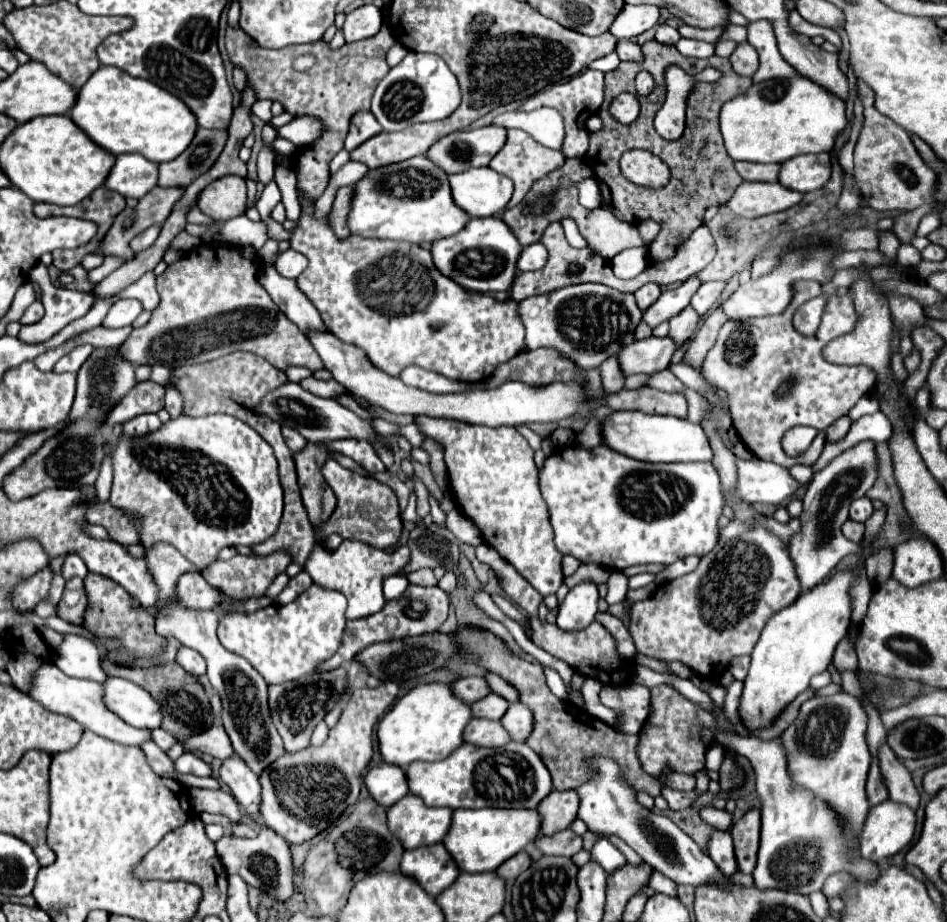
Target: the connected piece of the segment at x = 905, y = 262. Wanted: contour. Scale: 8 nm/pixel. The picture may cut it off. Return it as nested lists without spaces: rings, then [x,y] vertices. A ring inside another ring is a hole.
[[[901,244],[899,246],[899,252],[897,252],[897,262],[901,266],[917,266],[923,262],[923,256],[921,256],[921,250],[917,250],[915,246],[911,244]]]

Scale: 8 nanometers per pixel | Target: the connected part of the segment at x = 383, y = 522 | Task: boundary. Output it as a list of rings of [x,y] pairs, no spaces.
[[[329,458],[325,462],[323,476],[325,476],[325,482],[333,488],[333,492],[337,496],[337,508],[335,508],[333,516],[321,526],[321,532],[319,532],[323,538],[337,532],[343,538],[361,540],[361,542],[365,542],[373,548],[381,548],[381,550],[395,546],[399,542],[401,528],[403,528],[401,516],[399,516],[399,504],[397,504],[395,492],[387,484],[381,484],[375,478],[365,478],[365,476],[353,474],[351,470],[337,464],[333,458]]]

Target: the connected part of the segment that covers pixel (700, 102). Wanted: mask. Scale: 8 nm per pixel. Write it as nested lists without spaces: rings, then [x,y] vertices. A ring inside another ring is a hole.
[[[655,40],[643,44],[643,54],[645,54],[643,62],[621,62],[617,70],[605,74],[605,100],[599,110],[603,128],[597,132],[589,132],[589,150],[583,156],[583,160],[593,168],[595,180],[601,188],[601,208],[615,212],[615,216],[621,218],[623,222],[637,224],[639,220],[657,220],[661,224],[659,236],[649,246],[651,260],[661,262],[673,258],[677,248],[683,244],[681,238],[689,238],[689,234],[703,222],[703,212],[707,206],[727,204],[727,200],[731,198],[729,192],[731,190],[735,192],[735,188],[743,182],[733,168],[733,160],[725,152],[723,138],[719,132],[719,110],[727,100],[735,98],[737,94],[743,94],[751,86],[751,78],[743,78],[735,74],[729,58],[721,58],[721,56],[711,56],[707,60],[685,58],[677,54],[675,46],[665,46]],[[673,64],[681,66],[687,74],[699,74],[703,68],[713,66],[717,70],[723,70],[723,76],[717,82],[695,82],[695,88],[687,98],[687,130],[679,140],[669,142],[655,132],[653,116],[659,110],[659,106],[665,102],[665,70]],[[639,70],[651,72],[655,80],[655,90],[651,92],[651,96],[639,96],[641,98],[639,118],[633,124],[623,126],[609,116],[607,108],[609,102],[619,92],[635,88],[635,76]],[[631,148],[645,148],[649,152],[655,152],[655,156],[659,156],[665,164],[669,164],[671,178],[665,188],[643,190],[621,176],[617,162],[621,154]],[[719,170],[723,170],[723,178],[717,178]]]

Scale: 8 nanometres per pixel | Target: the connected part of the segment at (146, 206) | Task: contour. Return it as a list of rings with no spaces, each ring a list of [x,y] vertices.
[[[155,186],[145,194],[135,208],[125,208],[113,222],[111,230],[105,236],[103,254],[133,258],[133,252],[127,248],[129,240],[153,224],[163,224],[171,214],[175,202],[181,198],[185,188],[163,188]]]

